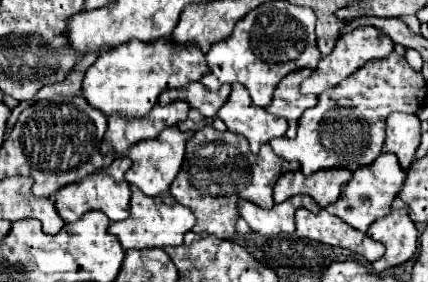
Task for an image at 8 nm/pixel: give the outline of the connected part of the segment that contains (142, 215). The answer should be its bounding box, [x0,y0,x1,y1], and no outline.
[108,188,196,250]

